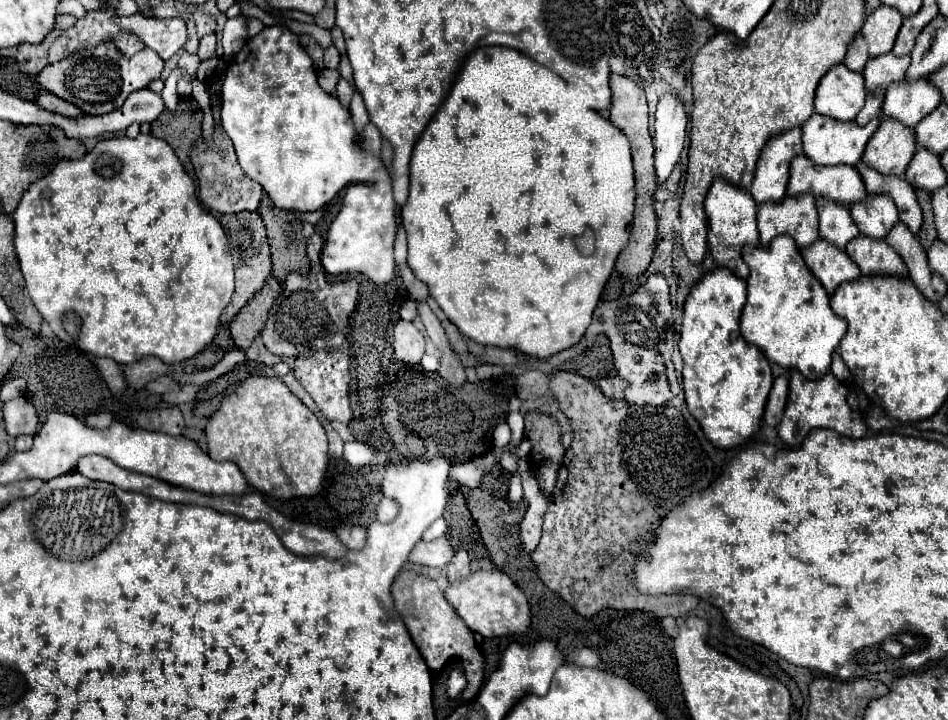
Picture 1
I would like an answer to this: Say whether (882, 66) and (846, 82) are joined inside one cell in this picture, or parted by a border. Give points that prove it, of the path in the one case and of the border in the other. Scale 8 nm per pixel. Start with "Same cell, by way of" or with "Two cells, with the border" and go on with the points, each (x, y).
Two cells, with the border (855, 120), (855, 117), (857, 117), (859, 111), (861, 111), (865, 104), (866, 93), (864, 86), (865, 80), (863, 74)

